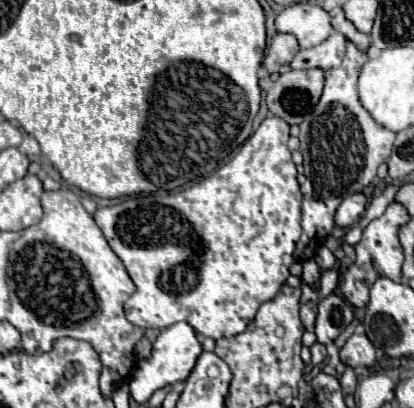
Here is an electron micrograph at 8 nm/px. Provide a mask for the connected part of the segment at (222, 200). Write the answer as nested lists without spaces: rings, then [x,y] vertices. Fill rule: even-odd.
[[[269,115],[229,163],[199,183],[179,193],[143,195],[95,211],[95,223],[137,285],[137,291],[125,303],[131,323],[141,329],[165,329],[177,321],[187,321],[199,335],[233,337],[245,331],[261,303],[279,293],[285,273],[289,277],[295,243],[301,237],[301,191],[287,141],[289,125]],[[185,219],[191,225],[187,233]]]

